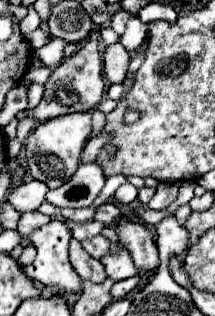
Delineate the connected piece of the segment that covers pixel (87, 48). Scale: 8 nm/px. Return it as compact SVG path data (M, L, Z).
M96 39L84 43L84 47L80 51L76 51L72 57L66 57L48 77L46 81L46 91L42 101L30 109L18 115L20 117L34 117L38 121L46 121L58 115L68 115L68 113L76 113L76 111L92 111L100 105L100 101L104 99L104 75L102 75L102 59L100 53L96 49Z

